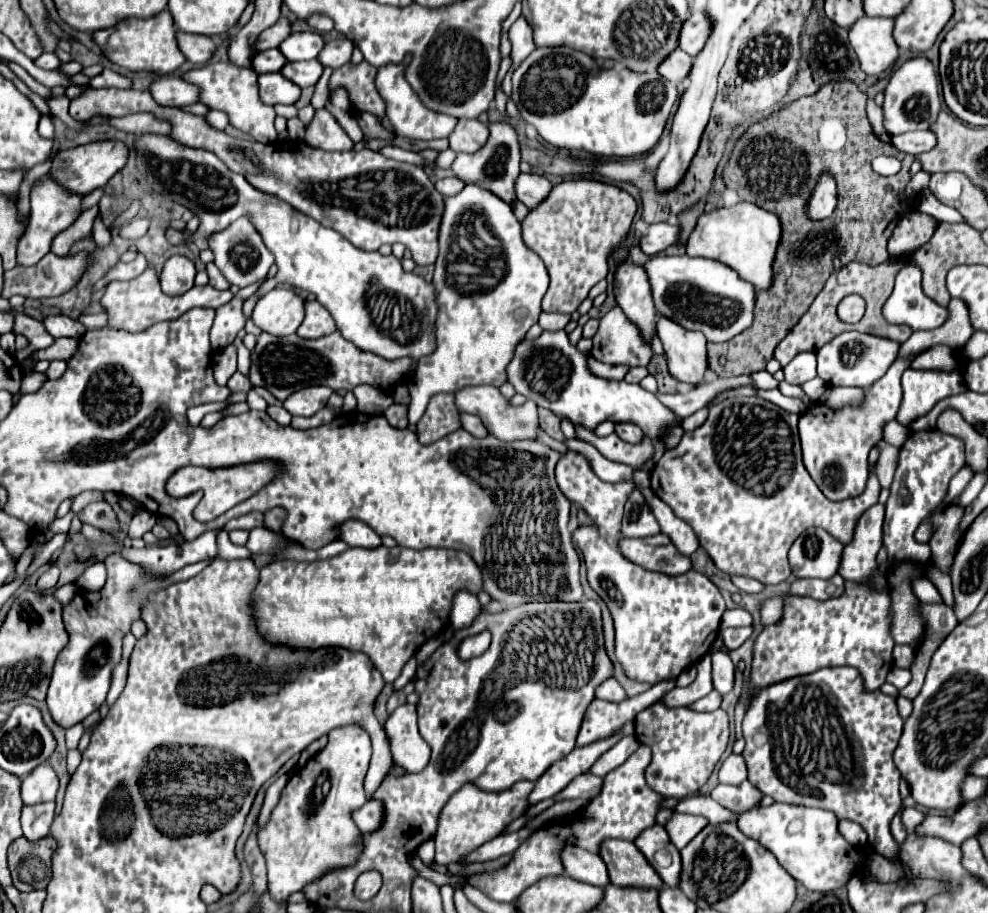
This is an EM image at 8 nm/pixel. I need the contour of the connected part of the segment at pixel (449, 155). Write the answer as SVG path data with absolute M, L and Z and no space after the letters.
M450 148L446 149L439 153L436 159L436 167L437 168L450 168L453 161L455 160L457 153Z

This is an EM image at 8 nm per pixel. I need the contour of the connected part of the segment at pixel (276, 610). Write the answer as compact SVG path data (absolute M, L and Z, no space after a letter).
M349 547L345 553L313 563L275 561L261 569L261 581L253 593L253 607L259 631L271 643L293 647L345 647L363 651L381 671L385 681L395 681L409 657L431 637L449 627L451 597L459 589L481 591L477 563L465 551L451 549L403 549L385 547L359 549Z

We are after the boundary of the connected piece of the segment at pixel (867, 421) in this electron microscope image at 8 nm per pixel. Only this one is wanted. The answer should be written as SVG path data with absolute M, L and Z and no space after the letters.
M907 359L895 361L875 385L865 389L865 403L861 407L831 411L825 405L813 403L807 407L807 411L799 415L798 434L803 447L803 463L817 487L831 501L857 497L859 493L863 493L865 483L869 479L867 455L875 447L875 441L881 439L883 425L895 419L901 407L903 391L899 377L903 369L907 369L907 365Z

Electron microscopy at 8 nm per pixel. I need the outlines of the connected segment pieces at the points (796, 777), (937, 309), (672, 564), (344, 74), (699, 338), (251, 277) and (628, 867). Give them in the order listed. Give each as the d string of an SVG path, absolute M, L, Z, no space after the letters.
M827 667L827 669L819 669L815 673L809 673L809 675L791 677L791 679L761 687L755 693L755 699L751 701L751 705L749 705L747 713L745 713L745 719L743 719L743 739L747 741L743 757L745 757L747 769L749 769L749 781L763 795L773 797L779 803L795 803L795 805L805 805L805 807L819 807L819 809L833 811L839 819L851 819L851 821L859 823L867 831L869 841L871 841L871 845L875 847L877 853L881 853L881 855L885 855L889 859L897 859L899 849L897 849L897 841L891 837L889 823L891 823L891 817L897 813L897 809L901 805L901 795L899 795L901 775L899 775L899 771L895 769L895 763L893 763L893 751L895 751L895 747L899 743L901 729L903 729L903 719L901 719L901 715L897 711L895 697L889 697L889 695L881 693L879 689L867 691L861 673L857 669L853 669L853 667Z
M905 265L895 289L883 305L883 317L893 325L909 325L913 331L931 331L947 319L947 307L941 307L921 289L921 273L917 265Z
M667 535L623 539L619 551L637 565L651 571L659 571L667 575L683 575L691 571L691 559L681 555Z
M361 61L357 67L353 67L351 63L343 65L333 71L329 87L335 89L343 85L351 95L351 107L355 111L369 111L369 113L379 115L383 119L383 125L391 129L385 117L385 103L373 85L375 71L377 69L373 65L367 65L367 61Z
M659 317L657 335L663 343L671 375L691 385L703 383L707 369L703 333L687 331L669 317Z
M241 217L227 229L215 233L209 239L209 249L215 255L215 265L219 267L219 271L225 275L227 281L231 281L237 287L247 287L247 285L263 281L269 267L273 265L273 255L263 245L263 241L261 241L259 233L255 231L255 227L251 225L251 221L247 221L245 217Z
M605 841L599 855L607 863L613 885L661 891L661 877L631 841Z

